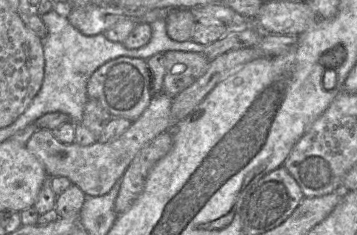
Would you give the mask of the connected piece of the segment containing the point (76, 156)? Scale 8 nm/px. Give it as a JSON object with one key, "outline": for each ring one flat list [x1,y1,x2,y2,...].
{"outline":[[164,92,153,95,142,115,118,138,111,142,96,141,89,146,76,143,64,144,47,129,38,129,25,144,25,147,42,164,49,178,63,176,76,185,87,197,107,194,114,184,122,179,136,154,159,134,175,127,171,116,173,98]]}

